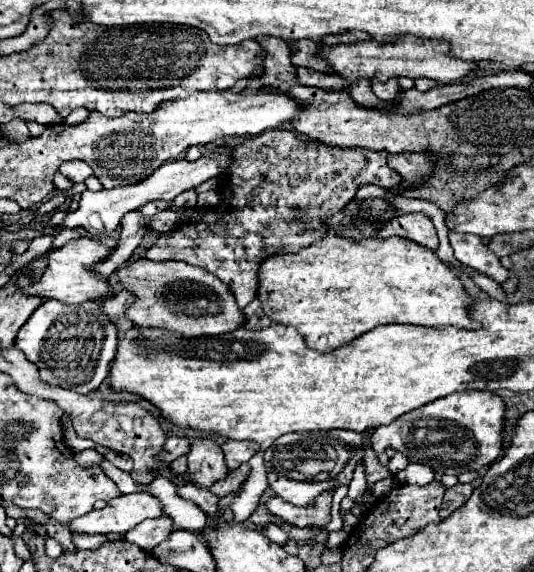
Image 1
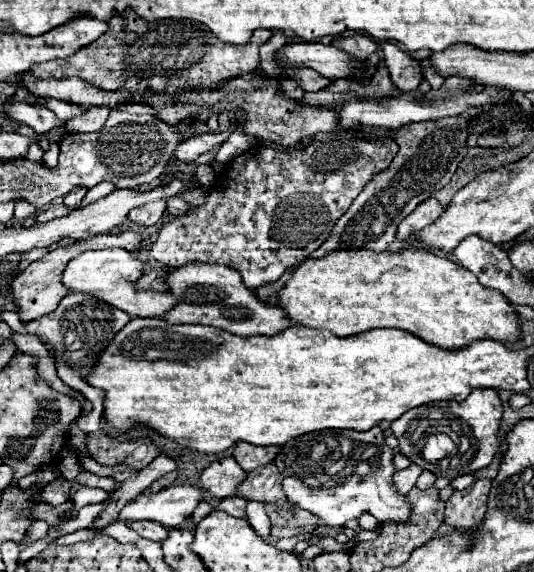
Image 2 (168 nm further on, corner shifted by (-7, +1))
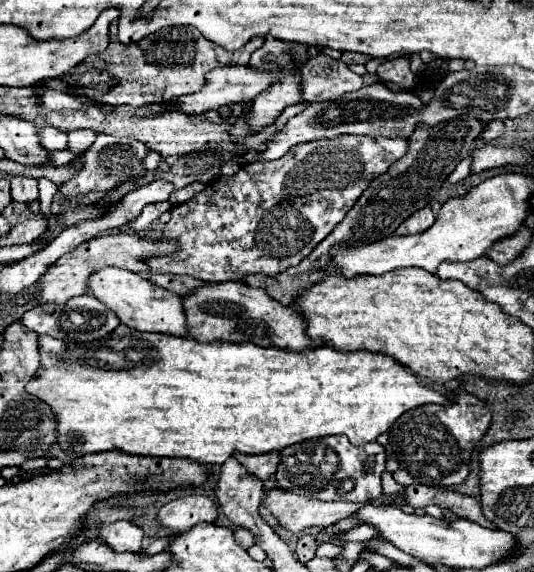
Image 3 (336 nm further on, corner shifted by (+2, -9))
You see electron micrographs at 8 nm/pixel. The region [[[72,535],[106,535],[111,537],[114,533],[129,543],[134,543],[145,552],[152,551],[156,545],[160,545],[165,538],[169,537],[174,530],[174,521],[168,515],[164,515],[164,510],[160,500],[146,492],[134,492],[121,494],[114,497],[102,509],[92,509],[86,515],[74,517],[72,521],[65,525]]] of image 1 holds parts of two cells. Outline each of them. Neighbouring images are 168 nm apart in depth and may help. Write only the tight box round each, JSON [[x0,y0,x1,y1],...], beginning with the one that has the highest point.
[[65,492,164,537],[124,515,174,552]]

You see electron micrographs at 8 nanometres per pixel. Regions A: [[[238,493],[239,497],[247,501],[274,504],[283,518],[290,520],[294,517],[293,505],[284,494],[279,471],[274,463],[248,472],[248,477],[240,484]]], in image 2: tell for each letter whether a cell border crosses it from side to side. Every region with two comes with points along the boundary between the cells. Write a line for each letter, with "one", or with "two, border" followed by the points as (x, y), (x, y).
A: one

